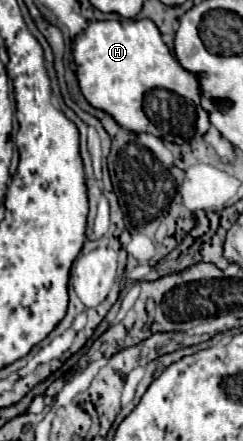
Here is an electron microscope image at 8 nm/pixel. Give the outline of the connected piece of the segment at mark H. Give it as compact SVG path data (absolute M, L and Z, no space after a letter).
M151 20L89 22L89 26L73 42L73 58L77 64L77 80L87 102L111 114L115 122L125 130L133 134L147 132L175 144L185 144L193 138L205 136L209 130L209 114L199 104L199 76L179 64L175 54L171 54L169 46L163 42L159 28Z

